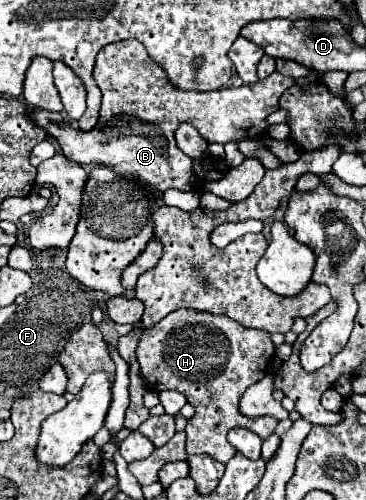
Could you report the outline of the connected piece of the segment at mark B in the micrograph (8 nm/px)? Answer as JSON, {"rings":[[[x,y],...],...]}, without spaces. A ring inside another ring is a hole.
{"rings":[[[119,41],[105,45],[95,61],[93,77],[103,93],[99,121],[95,129],[73,129],[63,113],[51,113],[43,109],[33,111],[33,119],[49,135],[57,139],[69,161],[79,165],[103,165],[113,169],[125,179],[137,179],[151,185],[157,191],[179,189],[197,191],[191,159],[179,151],[173,133],[181,121],[195,123],[199,133],[208,143],[226,144],[249,137],[249,129],[255,129],[255,137],[265,135],[265,117],[279,105],[279,97],[289,89],[295,79],[283,77],[277,71],[253,85],[243,83],[239,89],[223,87],[211,93],[181,91],[173,87],[159,65],[155,65],[145,47],[139,41]]]}

